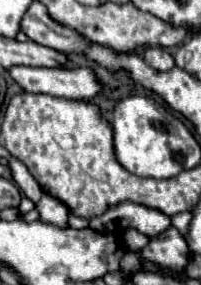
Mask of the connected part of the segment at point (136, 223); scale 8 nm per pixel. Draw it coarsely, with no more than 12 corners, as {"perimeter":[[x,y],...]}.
{"perimeter":[[131,201],[111,205],[89,225],[121,233],[155,237],[171,225],[157,209]]}

